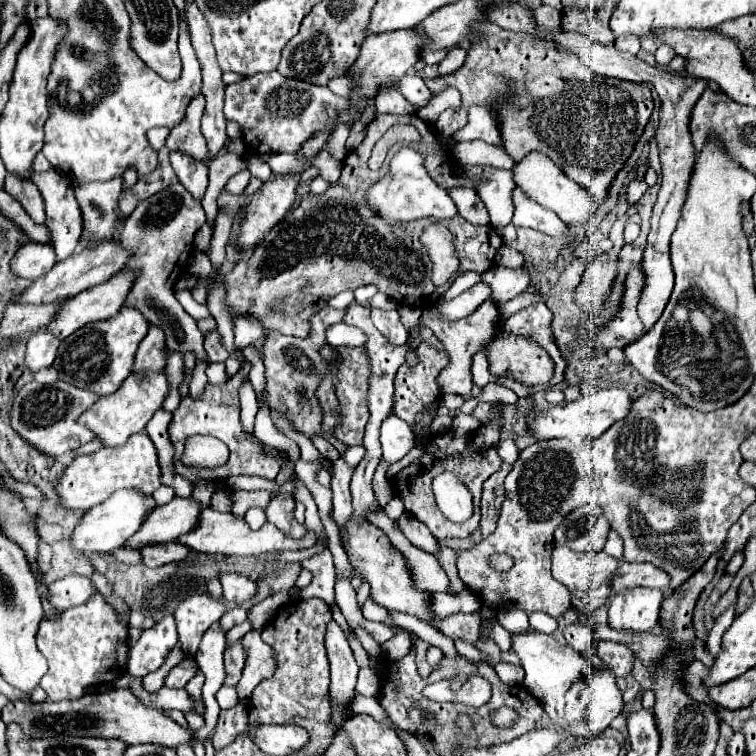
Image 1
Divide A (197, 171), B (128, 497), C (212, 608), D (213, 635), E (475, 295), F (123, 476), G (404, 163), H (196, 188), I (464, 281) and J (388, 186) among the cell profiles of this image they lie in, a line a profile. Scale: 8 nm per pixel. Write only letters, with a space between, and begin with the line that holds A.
A H
B
C
D
E
F
G J
I

